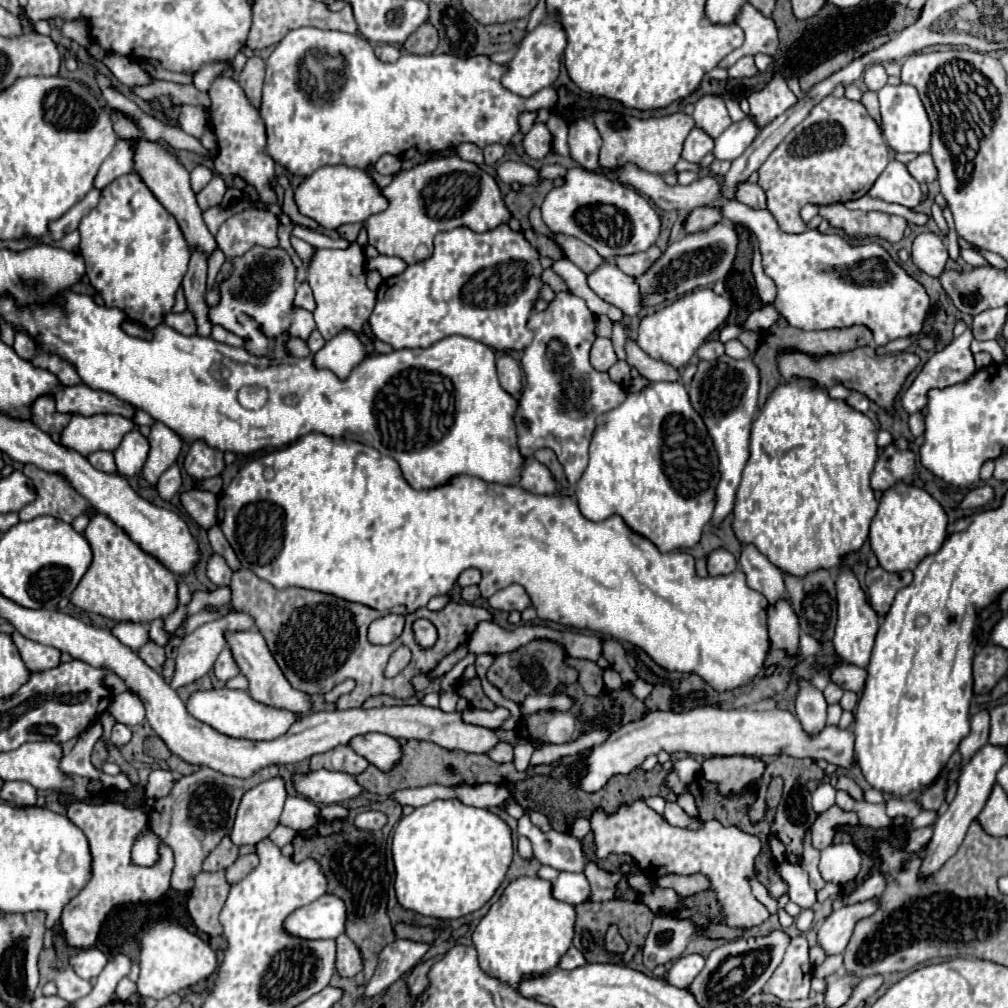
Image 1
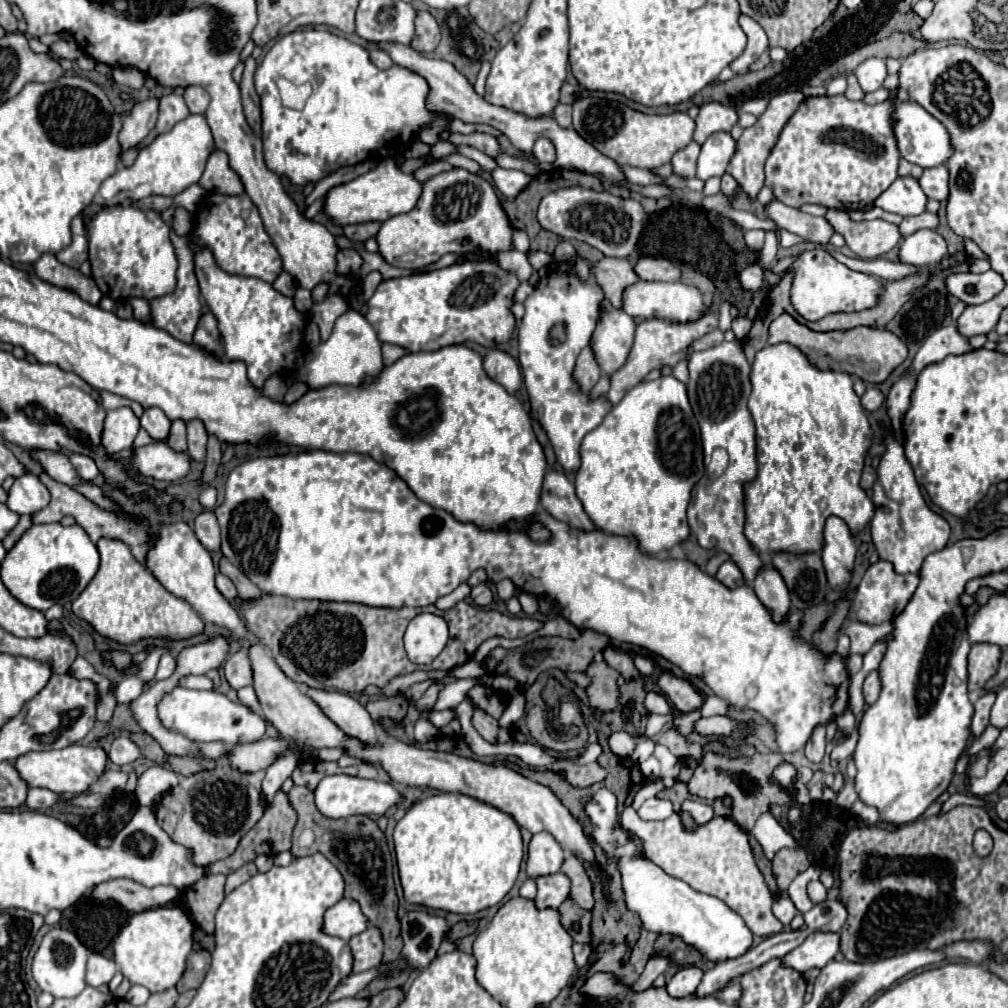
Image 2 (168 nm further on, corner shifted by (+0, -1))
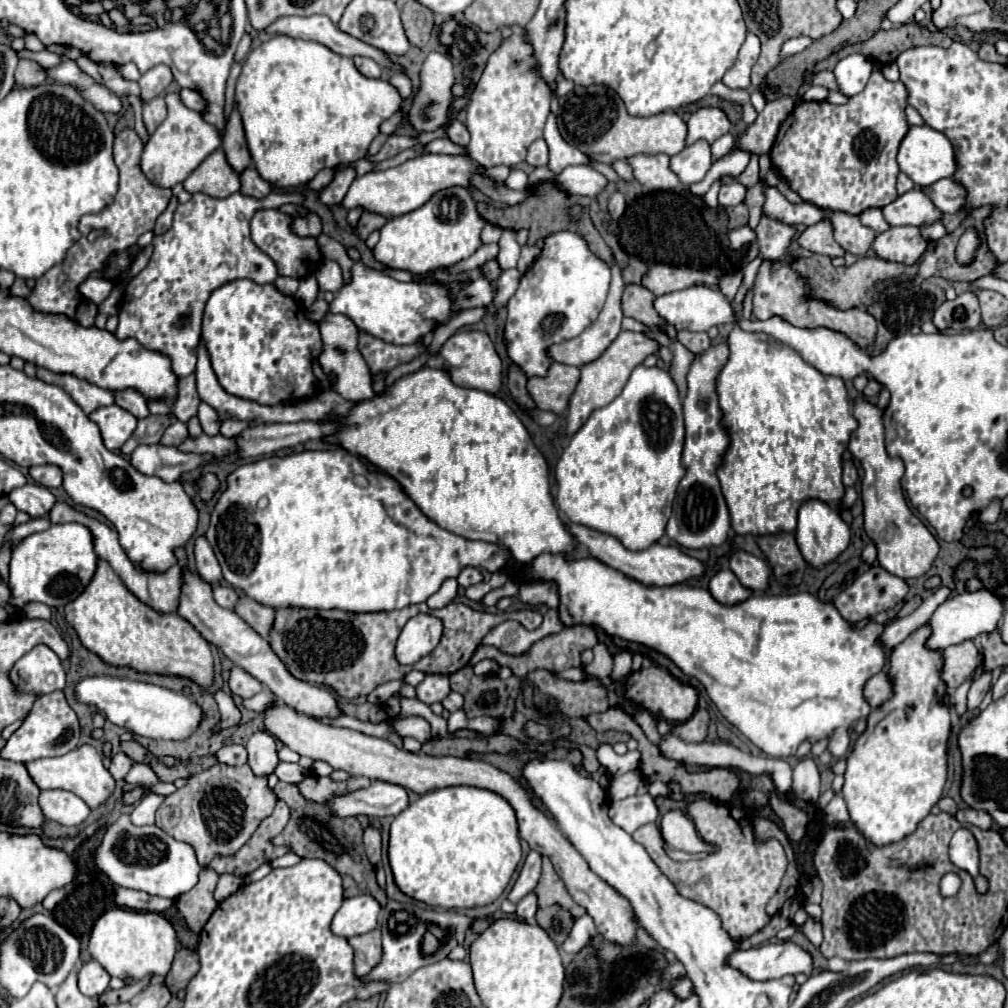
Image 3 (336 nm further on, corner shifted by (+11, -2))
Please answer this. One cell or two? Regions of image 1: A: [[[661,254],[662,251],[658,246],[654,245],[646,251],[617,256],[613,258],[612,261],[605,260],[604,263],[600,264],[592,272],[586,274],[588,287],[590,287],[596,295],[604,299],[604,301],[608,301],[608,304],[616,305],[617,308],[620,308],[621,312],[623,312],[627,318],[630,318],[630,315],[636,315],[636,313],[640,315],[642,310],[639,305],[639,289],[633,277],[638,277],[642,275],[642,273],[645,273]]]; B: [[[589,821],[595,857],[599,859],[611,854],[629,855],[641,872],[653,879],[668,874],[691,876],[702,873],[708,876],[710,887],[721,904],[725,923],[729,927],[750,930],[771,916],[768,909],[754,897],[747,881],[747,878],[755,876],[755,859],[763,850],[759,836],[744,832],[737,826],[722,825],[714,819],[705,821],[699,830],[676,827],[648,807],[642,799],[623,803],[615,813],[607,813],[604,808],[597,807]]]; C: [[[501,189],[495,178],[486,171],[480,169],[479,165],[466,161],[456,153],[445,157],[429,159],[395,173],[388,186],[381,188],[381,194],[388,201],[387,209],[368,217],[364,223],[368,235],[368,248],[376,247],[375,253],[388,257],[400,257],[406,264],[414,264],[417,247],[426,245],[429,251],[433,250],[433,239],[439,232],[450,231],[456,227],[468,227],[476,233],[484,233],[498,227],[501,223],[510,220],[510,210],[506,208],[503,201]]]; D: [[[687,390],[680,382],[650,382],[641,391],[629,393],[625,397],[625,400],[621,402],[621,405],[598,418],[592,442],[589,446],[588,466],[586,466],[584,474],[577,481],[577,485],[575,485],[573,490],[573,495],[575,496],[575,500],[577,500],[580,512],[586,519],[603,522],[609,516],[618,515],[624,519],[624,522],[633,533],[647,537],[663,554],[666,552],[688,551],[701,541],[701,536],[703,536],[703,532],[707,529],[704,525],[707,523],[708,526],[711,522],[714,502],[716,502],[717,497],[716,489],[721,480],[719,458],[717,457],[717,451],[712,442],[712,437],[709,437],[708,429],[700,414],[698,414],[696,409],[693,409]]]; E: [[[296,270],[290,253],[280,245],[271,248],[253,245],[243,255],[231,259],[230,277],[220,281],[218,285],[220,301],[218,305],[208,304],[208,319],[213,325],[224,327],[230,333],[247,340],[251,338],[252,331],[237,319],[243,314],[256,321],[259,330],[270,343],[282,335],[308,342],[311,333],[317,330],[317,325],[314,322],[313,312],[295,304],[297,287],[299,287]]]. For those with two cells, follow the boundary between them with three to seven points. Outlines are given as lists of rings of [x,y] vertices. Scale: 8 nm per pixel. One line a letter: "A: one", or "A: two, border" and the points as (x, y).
A: two, border (612, 260), (624, 273), (632, 278)
B: one
C: one
D: one
E: one

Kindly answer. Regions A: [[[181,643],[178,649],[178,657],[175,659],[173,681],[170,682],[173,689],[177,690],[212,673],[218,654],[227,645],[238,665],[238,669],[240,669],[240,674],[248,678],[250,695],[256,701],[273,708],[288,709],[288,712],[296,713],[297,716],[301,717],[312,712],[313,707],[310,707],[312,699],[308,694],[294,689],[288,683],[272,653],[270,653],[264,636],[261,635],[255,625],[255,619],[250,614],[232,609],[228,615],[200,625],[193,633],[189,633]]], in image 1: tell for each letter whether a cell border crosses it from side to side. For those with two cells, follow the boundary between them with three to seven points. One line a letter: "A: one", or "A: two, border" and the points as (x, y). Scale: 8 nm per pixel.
A: two, border (257, 628), (228, 630), (224, 636), (226, 644)

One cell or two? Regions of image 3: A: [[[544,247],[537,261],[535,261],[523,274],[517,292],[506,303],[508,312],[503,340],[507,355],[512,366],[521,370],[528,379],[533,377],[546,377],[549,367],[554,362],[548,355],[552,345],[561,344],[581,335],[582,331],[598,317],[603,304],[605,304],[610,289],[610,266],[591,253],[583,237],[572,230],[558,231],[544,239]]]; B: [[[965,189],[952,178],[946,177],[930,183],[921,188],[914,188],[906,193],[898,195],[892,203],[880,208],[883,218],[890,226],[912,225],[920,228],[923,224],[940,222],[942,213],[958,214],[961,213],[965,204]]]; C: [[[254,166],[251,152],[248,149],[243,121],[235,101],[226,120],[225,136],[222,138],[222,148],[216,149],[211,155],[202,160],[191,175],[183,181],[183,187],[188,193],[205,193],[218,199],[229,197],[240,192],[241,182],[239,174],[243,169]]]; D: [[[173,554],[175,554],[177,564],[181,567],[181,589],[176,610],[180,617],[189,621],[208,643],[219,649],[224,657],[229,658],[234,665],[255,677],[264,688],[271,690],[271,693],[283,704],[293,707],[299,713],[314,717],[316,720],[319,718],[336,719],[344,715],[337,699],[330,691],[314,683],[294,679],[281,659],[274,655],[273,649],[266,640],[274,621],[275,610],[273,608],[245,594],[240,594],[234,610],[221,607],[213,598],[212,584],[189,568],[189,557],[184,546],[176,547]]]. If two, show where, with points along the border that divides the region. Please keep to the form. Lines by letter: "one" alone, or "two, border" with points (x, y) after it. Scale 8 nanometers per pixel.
A: one
B: two, border (920, 188), (930, 201), (942, 212)
C: two, border (222, 148), (228, 164), (238, 174)
D: two, border (234, 609), (249, 624), (265, 638)

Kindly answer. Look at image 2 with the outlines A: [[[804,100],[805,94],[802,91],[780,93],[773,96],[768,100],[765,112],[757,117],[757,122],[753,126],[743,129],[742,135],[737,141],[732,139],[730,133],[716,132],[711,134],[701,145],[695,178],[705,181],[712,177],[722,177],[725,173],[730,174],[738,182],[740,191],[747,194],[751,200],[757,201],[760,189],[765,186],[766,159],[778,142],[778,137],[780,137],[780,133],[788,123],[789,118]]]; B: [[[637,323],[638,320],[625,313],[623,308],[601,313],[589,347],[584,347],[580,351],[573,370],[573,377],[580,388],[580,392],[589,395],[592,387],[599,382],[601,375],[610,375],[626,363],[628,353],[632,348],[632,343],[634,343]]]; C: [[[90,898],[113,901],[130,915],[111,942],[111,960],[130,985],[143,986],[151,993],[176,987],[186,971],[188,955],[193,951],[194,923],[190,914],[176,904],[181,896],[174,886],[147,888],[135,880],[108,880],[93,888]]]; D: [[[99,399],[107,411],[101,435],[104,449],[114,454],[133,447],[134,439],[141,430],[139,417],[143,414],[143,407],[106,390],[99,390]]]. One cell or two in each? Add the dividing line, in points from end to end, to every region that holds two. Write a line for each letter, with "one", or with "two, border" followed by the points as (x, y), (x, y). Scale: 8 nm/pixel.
A: two, border (736, 141), (735, 149), (725, 167), (726, 172)
B: two, border (590, 347), (595, 361), (601, 374)
C: two, border (175, 904), (171, 903), (152, 907), (130, 914)
D: two, border (107, 411), (112, 408), (127, 406), (138, 417)

